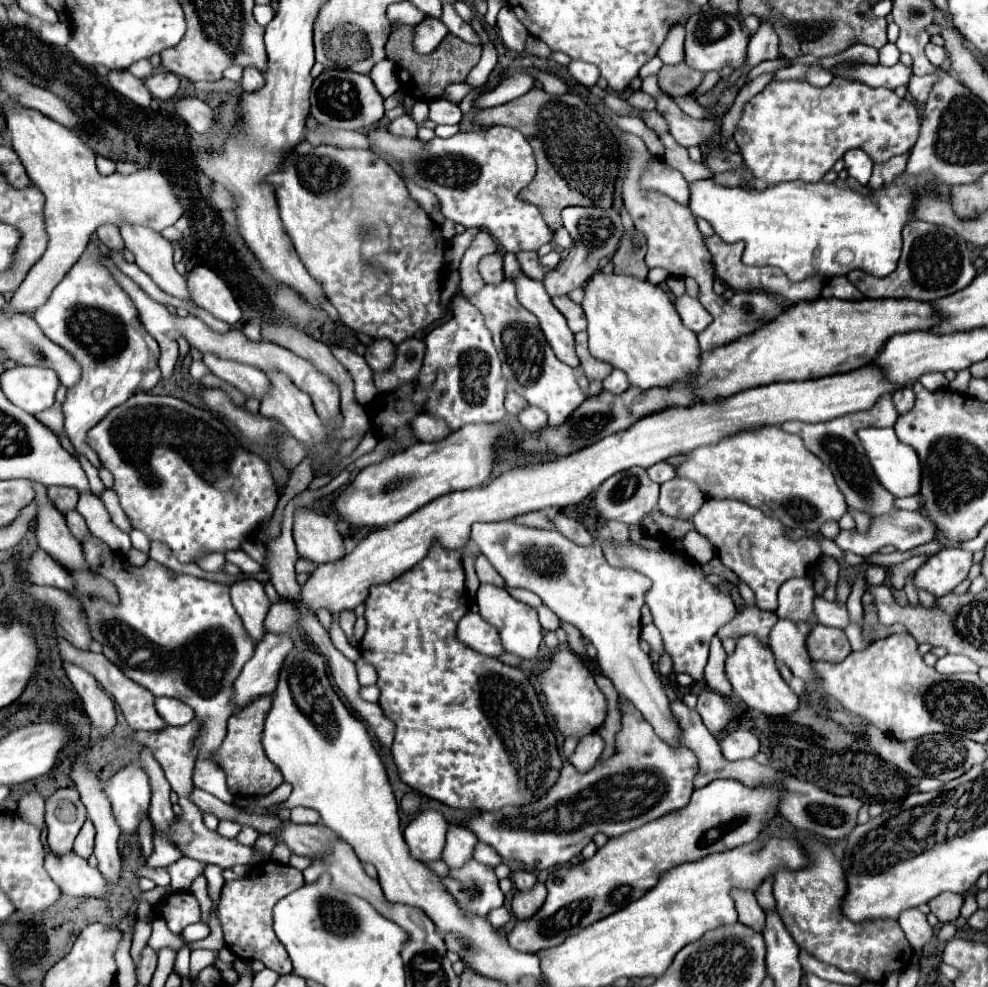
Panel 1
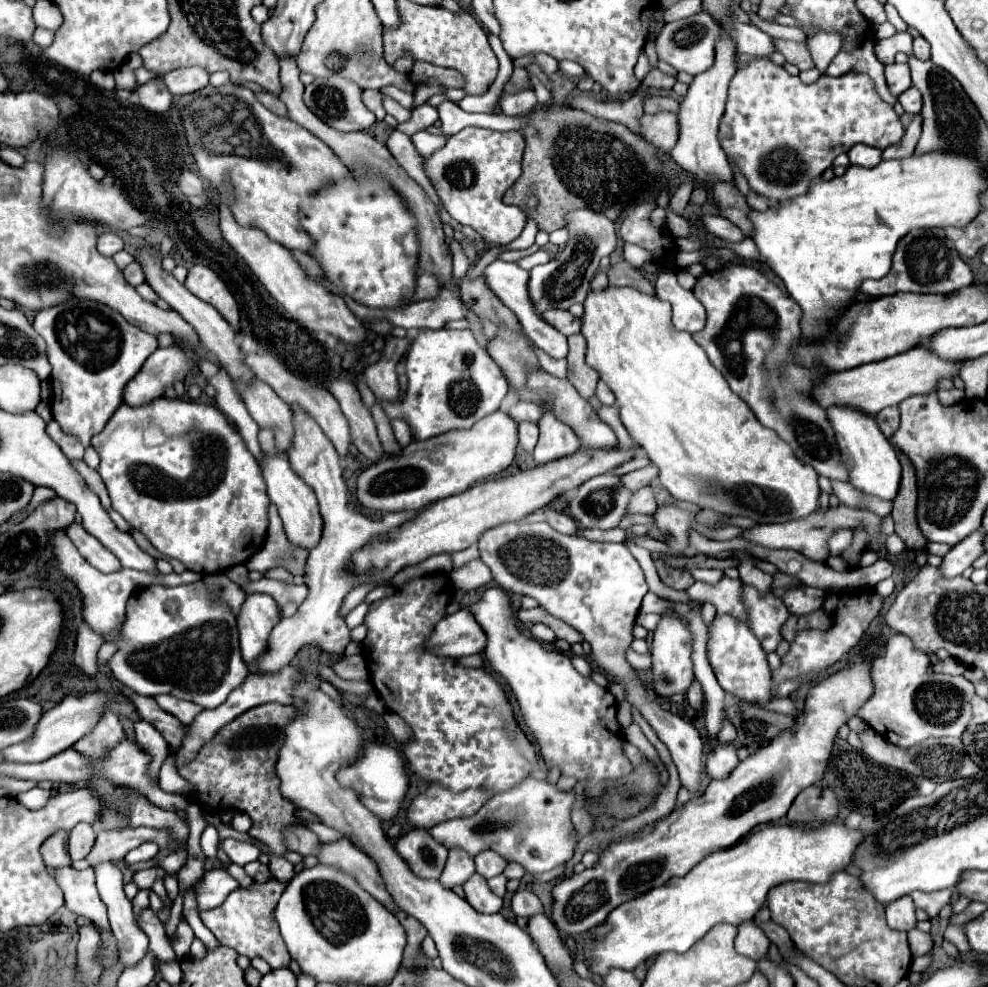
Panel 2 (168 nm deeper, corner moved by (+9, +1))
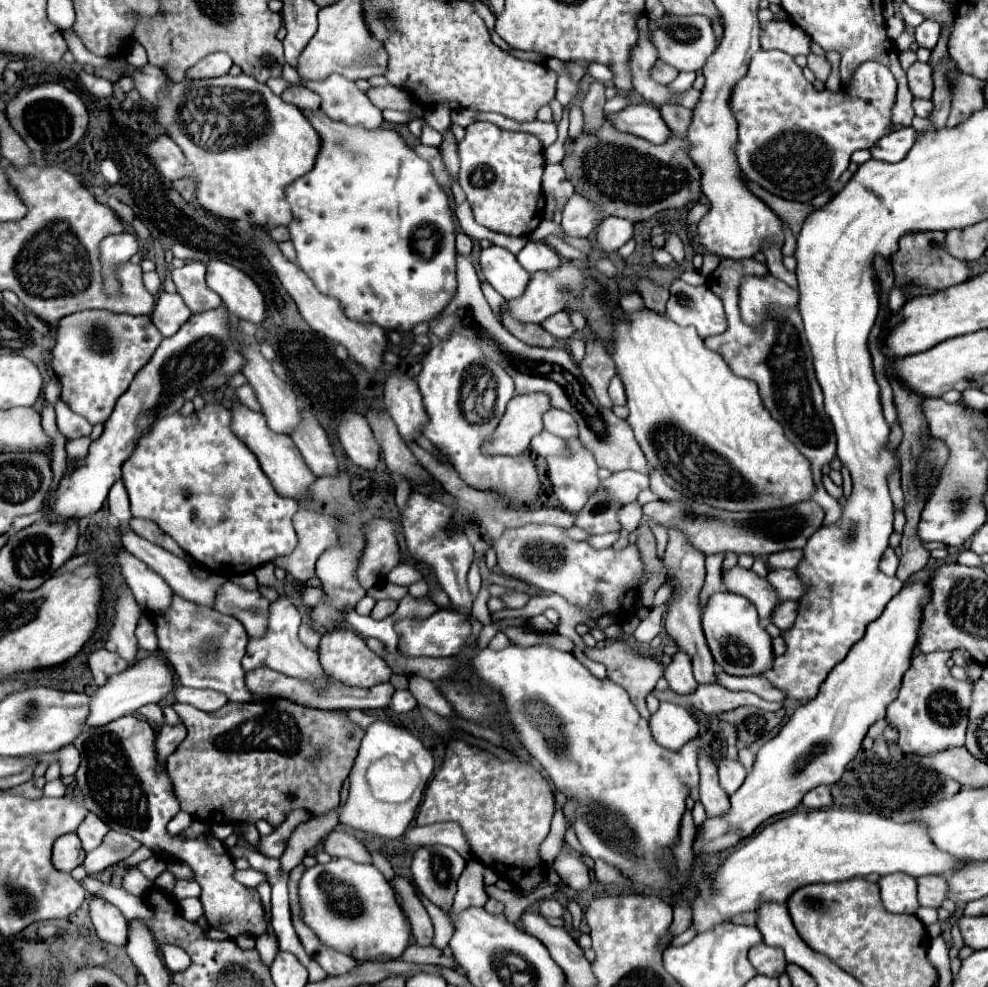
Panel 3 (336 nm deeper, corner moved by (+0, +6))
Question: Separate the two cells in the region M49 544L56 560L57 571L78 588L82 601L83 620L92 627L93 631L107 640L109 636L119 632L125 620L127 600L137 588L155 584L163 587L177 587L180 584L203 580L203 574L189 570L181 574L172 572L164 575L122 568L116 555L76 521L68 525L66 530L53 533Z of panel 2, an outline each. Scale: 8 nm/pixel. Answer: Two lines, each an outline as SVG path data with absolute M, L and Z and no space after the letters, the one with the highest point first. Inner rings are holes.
M74 521L68 525L65 533L84 557L84 560L88 561L89 565L92 565L101 573L113 573L122 568L116 555L102 545L96 537L88 533L81 523Z
M65 530L53 533L49 544L54 554L54 559L56 560L55 567L57 571L59 571L61 576L65 579L72 581L78 588L78 593L80 593L79 597L82 601L81 612L83 620L88 623L88 626L92 627L93 631L96 631L96 633L107 640L109 636L119 632L125 620L127 600L131 596L131 593L135 592L137 588L155 584L163 587L177 587L180 584L203 580L203 574L189 570L181 574L172 572L169 573L169 575L164 575L120 568L120 570L113 573L101 573L98 569L89 565L88 561L84 560L84 557L82 557L81 553L76 549L76 546L74 546L70 538L67 537Z

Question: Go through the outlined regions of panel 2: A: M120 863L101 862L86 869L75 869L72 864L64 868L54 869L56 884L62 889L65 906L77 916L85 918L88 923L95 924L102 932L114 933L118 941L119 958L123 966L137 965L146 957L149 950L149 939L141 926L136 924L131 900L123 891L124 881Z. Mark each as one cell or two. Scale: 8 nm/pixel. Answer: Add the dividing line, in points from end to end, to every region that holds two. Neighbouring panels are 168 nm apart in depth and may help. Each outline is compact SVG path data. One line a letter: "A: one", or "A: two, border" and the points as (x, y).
A: two, border (92, 866), (97, 893), (105, 904), (109, 930)

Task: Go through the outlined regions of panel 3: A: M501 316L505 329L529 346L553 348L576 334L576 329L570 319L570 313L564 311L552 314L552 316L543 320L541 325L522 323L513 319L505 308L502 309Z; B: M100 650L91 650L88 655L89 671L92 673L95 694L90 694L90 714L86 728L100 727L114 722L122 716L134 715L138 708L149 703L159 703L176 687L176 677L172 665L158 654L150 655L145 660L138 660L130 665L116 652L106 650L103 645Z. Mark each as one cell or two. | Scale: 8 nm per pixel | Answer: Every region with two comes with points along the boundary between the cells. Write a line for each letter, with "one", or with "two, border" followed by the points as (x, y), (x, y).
A: two, border (541, 325), (550, 333), (560, 342)
B: two, border (130, 665), (119, 673), (111, 675), (104, 684), (95, 688)

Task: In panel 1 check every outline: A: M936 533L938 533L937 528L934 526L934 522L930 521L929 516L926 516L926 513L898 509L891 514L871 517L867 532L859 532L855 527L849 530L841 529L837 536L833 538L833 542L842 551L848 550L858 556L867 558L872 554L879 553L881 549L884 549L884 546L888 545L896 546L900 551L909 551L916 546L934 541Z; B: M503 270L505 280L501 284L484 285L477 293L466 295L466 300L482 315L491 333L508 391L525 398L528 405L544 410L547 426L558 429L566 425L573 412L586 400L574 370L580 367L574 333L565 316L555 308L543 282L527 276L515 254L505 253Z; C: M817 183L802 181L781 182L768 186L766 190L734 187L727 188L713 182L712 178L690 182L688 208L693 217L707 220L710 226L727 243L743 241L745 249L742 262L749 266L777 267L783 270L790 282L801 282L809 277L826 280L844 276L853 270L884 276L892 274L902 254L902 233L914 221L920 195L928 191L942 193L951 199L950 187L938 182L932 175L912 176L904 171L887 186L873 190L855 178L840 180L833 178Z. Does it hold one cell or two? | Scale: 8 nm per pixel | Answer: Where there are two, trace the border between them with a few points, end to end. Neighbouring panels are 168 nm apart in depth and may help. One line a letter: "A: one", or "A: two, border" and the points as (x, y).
A: one
B: two, border (505, 279), (514, 285), (516, 299), (536, 318), (553, 353), (573, 368)
C: one

